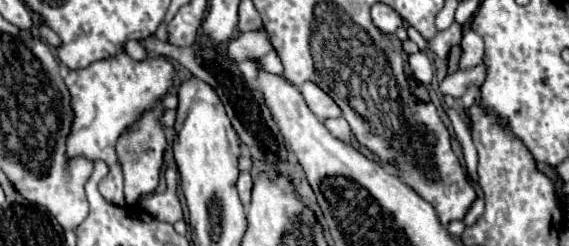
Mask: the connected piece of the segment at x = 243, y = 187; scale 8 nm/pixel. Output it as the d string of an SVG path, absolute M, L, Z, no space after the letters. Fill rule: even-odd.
M244 171L244 173L240 173L240 177L238 177L238 195L240 195L240 199L242 199L242 203L244 205L248 205L250 203L250 191L252 191L252 175L248 173L248 171Z

